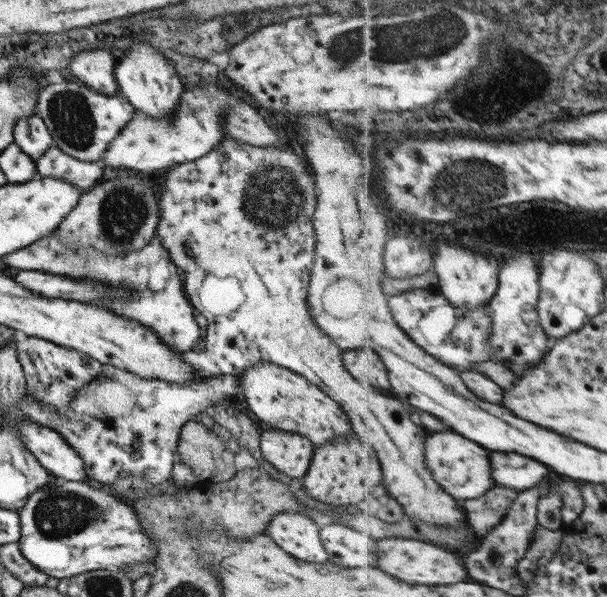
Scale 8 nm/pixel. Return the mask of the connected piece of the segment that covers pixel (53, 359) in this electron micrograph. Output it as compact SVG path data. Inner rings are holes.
M20 336L16 340L16 347L18 361L25 377L26 394L42 402L43 406L60 413L67 410L68 402L77 389L88 383L101 368L99 361L86 354L37 337Z

